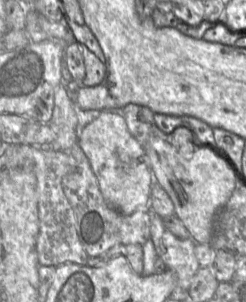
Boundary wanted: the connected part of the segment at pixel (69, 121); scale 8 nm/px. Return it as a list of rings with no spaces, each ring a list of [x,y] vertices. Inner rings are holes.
[[[64,86],[54,91],[54,107],[48,124],[56,132],[56,139],[50,147],[57,150],[68,150],[77,139],[82,129],[96,119],[100,110],[76,110],[76,104]]]

